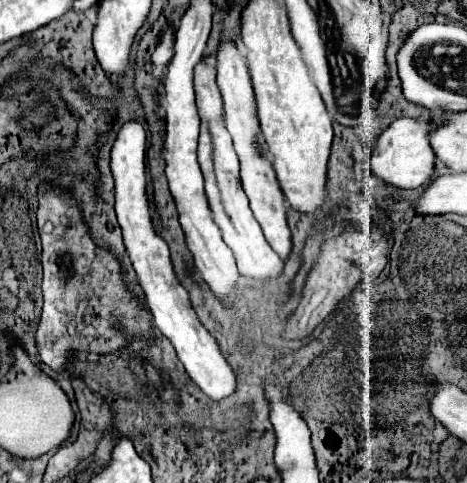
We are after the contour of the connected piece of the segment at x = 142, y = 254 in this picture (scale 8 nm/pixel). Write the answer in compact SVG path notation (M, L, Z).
M129 119L117 131L115 143L111 147L111 173L115 181L115 211L119 225L123 229L123 241L127 247L127 255L137 273L139 285L145 291L147 305L153 313L157 329L173 343L179 361L183 363L191 381L213 401L221 401L235 393L237 381L231 365L223 357L215 337L203 327L199 321L187 289L179 283L173 263L169 257L167 243L155 233L149 199L147 199L147 167L145 167L145 151L147 151L147 133L143 125L135 119Z

